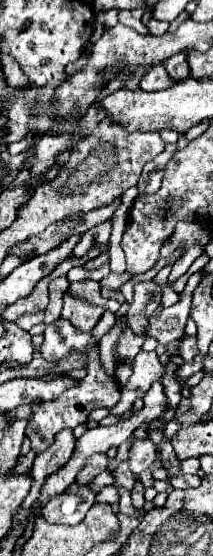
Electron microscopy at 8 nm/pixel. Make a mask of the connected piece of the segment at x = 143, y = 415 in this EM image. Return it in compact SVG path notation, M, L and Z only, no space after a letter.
M155 381L151 385L151 389L147 391L147 395L143 397L145 405L143 409L135 411L133 417L129 417L129 421L133 421L135 425L141 425L141 423L151 423L155 419L161 419L161 415L165 413L165 409L169 407L167 403L167 397L165 397L165 389L163 389L163 383L161 381Z

